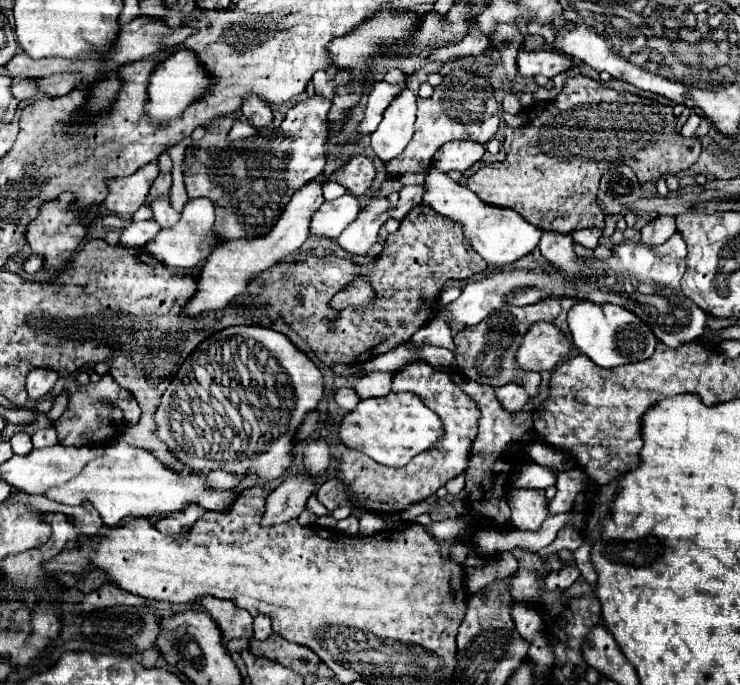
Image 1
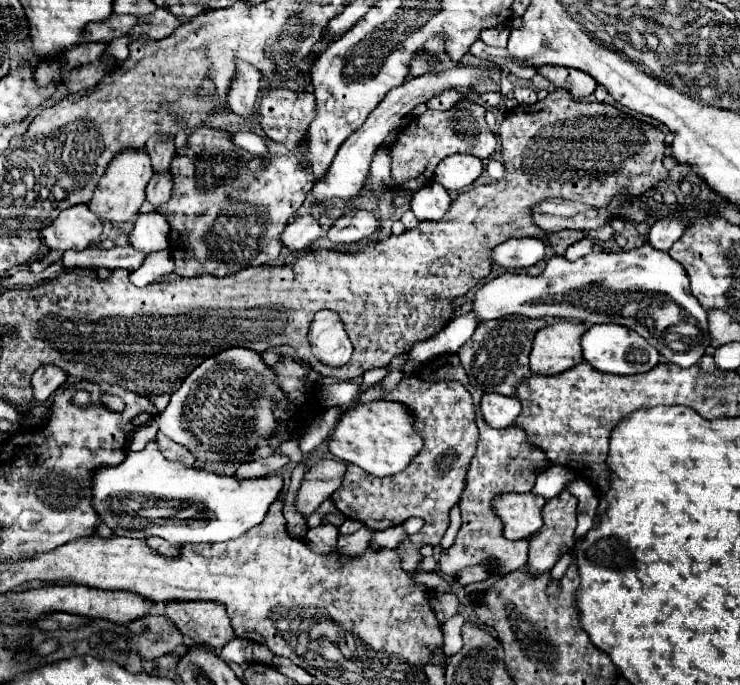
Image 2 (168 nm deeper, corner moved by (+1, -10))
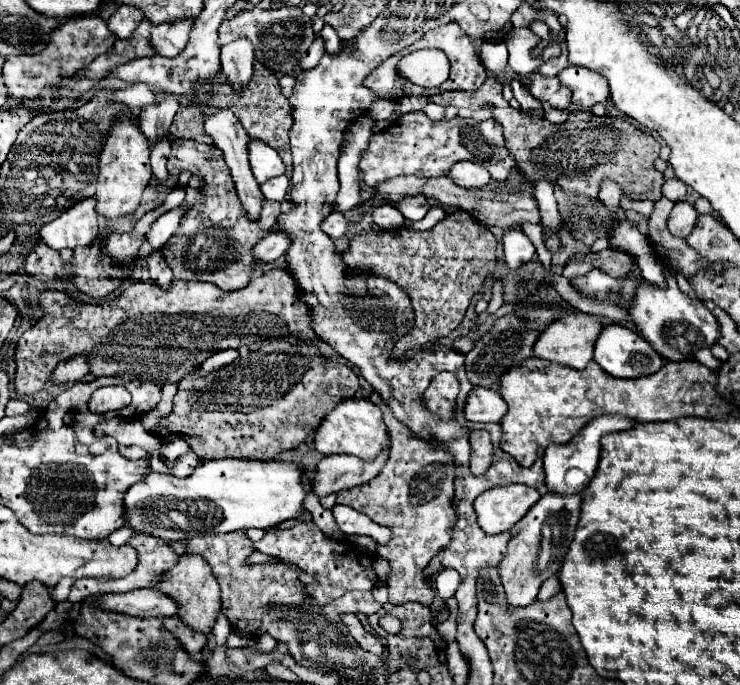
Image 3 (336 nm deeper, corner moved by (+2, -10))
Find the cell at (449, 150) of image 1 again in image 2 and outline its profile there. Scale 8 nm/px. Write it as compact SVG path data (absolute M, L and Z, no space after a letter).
M452 154L444 162L438 164L434 172L434 180L442 184L446 190L464 190L468 188L480 174L484 166L482 160L468 154Z

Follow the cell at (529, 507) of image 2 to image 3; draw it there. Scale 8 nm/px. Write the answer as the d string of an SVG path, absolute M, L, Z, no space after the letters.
M509 484L491 488L477 496L473 508L477 512L479 526L487 534L501 534L505 530L511 530L539 498L541 494L535 488Z

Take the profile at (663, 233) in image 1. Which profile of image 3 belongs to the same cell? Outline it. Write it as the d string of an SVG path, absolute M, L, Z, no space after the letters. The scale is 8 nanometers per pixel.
M677 202L667 218L667 228L677 238L687 238L695 226L697 210L689 202Z

